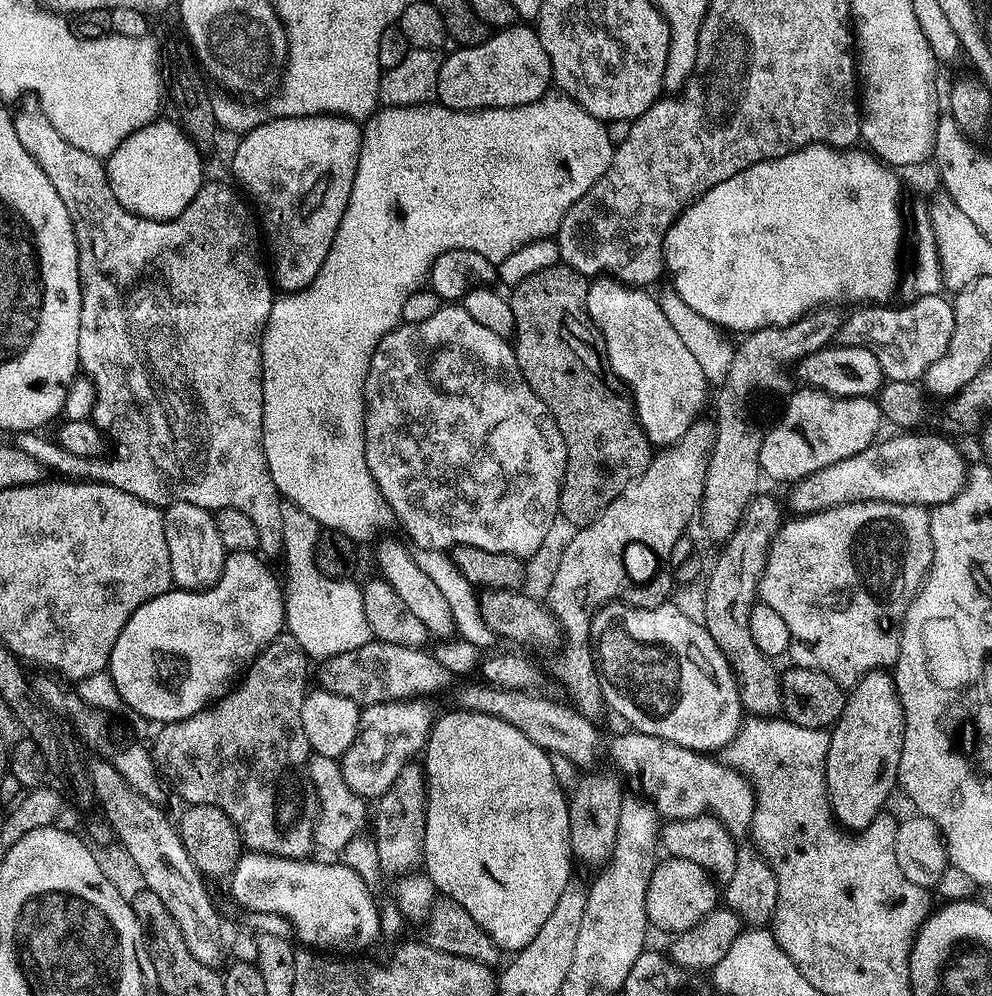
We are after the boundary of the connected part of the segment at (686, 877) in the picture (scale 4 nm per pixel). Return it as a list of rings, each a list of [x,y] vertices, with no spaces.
[[[664,858],[659,861],[650,878],[650,886],[646,890],[646,914],[648,923],[653,929],[661,928],[664,932],[679,934],[698,926],[706,914],[718,907],[718,884],[715,879],[698,862],[686,862],[686,858]]]

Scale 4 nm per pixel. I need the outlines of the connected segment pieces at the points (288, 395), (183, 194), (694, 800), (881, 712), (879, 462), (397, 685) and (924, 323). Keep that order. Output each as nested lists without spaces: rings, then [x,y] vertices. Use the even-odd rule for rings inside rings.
[[[550,90],[542,98],[522,106],[479,108],[477,112],[454,110],[439,102],[415,104],[405,108],[384,106],[368,117],[362,131],[364,134],[362,150],[358,158],[358,170],[354,174],[350,202],[346,206],[346,214],[342,214],[342,222],[338,222],[338,234],[334,234],[330,254],[326,254],[326,262],[322,262],[322,270],[318,270],[310,286],[273,299],[272,309],[260,338],[260,357],[264,367],[264,453],[276,489],[285,501],[306,510],[306,514],[310,514],[318,521],[321,529],[333,528],[345,532],[351,540],[357,542],[368,540],[379,528],[388,528],[394,524],[392,508],[381,494],[366,466],[364,386],[368,382],[368,371],[378,342],[403,321],[404,300],[410,298],[410,294],[419,292],[425,287],[438,257],[455,248],[474,250],[498,266],[506,258],[510,258],[510,254],[522,250],[527,244],[535,240],[555,237],[562,226],[562,218],[566,218],[570,206],[574,206],[574,202],[578,202],[578,198],[582,198],[582,194],[586,194],[586,190],[590,190],[590,186],[594,186],[598,178],[606,174],[606,170],[612,165],[614,151],[609,125],[603,120],[594,118],[586,110],[582,110],[578,102],[574,102],[559,90]]]
[[[157,118],[152,123],[134,130],[130,138],[126,138],[106,158],[110,190],[114,190],[114,198],[126,210],[147,220],[173,220],[190,206],[190,202],[198,194],[200,185],[205,183],[202,154],[192,144],[192,139],[180,128],[175,119]]]
[[[624,730],[613,742],[612,756],[618,767],[628,772],[640,772],[640,778],[649,792],[647,795],[661,817],[686,820],[689,816],[711,814],[729,830],[751,829],[756,793],[752,791],[752,785],[746,777],[719,759],[683,748],[674,742],[666,742],[666,738],[654,738],[635,730]]]
[[[888,670],[867,672],[847,693],[842,714],[830,729],[830,750],[826,764],[828,799],[832,801],[835,819],[847,829],[865,828],[875,816],[885,811],[884,803],[887,802],[888,795],[898,788],[898,762],[902,758],[903,737],[904,711],[893,673]]]
[[[892,434],[889,440],[877,439],[862,454],[854,454],[854,458],[842,458],[842,462],[834,462],[834,466],[826,466],[806,478],[795,481],[792,488],[793,513],[802,516],[813,516],[816,512],[824,512],[827,508],[841,508],[844,504],[859,504],[862,500],[881,500],[895,504],[922,504],[935,506],[950,501],[964,488],[966,479],[966,463],[960,452],[944,436],[912,436],[916,434]]]
[[[371,640],[364,643],[356,651],[347,651],[344,654],[330,656],[319,665],[319,687],[325,691],[339,696],[350,698],[355,704],[365,708],[376,704],[398,703],[406,699],[428,698],[428,695],[446,689],[452,675],[433,653],[423,649],[398,646],[397,643]]]
[[[937,294],[934,296],[921,296],[915,297],[916,301],[913,304],[908,304],[905,308],[888,308],[892,306],[860,306],[855,309],[856,312],[852,317],[845,319],[840,325],[838,333],[839,343],[846,346],[858,346],[859,348],[868,348],[878,358],[878,362],[882,366],[885,377],[888,380],[897,380],[898,382],[910,382],[911,380],[919,381],[923,377],[926,370],[930,370],[930,366],[934,366],[934,362],[938,362],[938,358],[942,358],[942,354],[946,354],[946,350],[950,346],[950,334],[954,334],[954,310],[952,309],[952,300],[946,298],[943,300],[943,295]]]

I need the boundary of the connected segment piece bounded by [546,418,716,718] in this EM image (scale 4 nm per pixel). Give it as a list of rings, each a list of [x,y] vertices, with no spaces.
[[[697,419],[677,440],[661,447],[648,463],[648,468],[639,479],[627,488],[598,518],[590,523],[577,527],[576,532],[568,540],[568,545],[560,552],[560,561],[552,572],[552,581],[548,584],[548,600],[546,607],[556,619],[559,631],[562,633],[560,653],[552,660],[552,676],[568,691],[567,699],[574,705],[576,711],[589,718],[596,718],[600,711],[605,711],[604,695],[600,685],[600,674],[596,666],[594,645],[592,643],[592,619],[596,612],[605,604],[615,601],[616,596],[625,591],[627,576],[621,571],[621,549],[631,540],[643,540],[644,544],[652,545],[660,558],[668,558],[678,538],[689,531],[688,523],[697,519],[700,506],[704,502],[704,487],[706,472],[710,466],[710,458],[716,442],[716,426],[711,419]]]

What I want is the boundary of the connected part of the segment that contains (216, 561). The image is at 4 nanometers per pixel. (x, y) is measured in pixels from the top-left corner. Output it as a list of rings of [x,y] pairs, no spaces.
[[[181,500],[163,509],[163,514],[173,585],[180,590],[203,590],[215,586],[224,572],[226,559],[222,538],[218,538],[215,515],[207,508]]]

